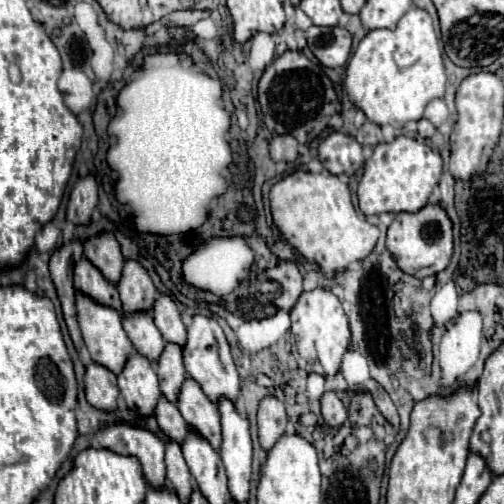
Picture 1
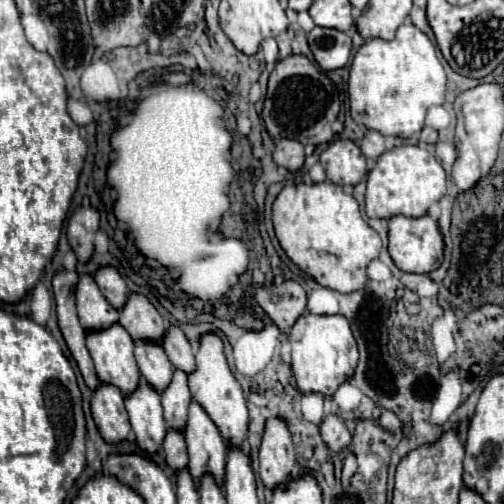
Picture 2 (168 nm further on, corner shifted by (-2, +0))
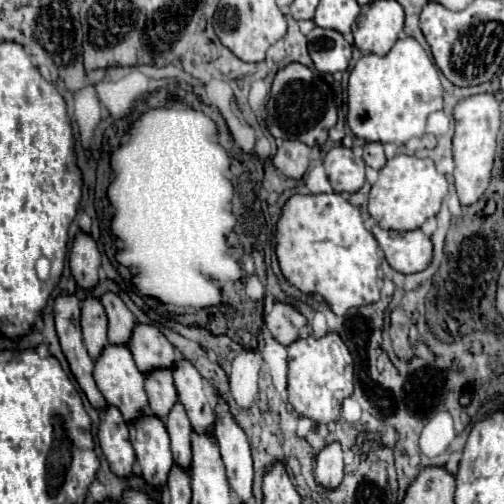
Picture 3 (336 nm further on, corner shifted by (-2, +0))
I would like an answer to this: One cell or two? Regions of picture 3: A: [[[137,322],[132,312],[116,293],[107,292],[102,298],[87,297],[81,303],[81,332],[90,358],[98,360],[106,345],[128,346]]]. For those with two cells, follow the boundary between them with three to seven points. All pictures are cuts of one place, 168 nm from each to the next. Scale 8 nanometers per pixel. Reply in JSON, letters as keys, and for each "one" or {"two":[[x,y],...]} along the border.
{"A":{"two":[[100,300],[107,317],[107,344]]}}

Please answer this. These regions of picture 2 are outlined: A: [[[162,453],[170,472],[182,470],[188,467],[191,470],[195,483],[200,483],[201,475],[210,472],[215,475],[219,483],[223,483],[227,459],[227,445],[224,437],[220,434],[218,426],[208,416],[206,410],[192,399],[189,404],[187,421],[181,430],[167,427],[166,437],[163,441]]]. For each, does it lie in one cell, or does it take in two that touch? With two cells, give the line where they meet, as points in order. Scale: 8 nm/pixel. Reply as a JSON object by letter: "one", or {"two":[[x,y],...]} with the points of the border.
{"A":{"two":[[181,430],[188,457],[187,466]]}}

